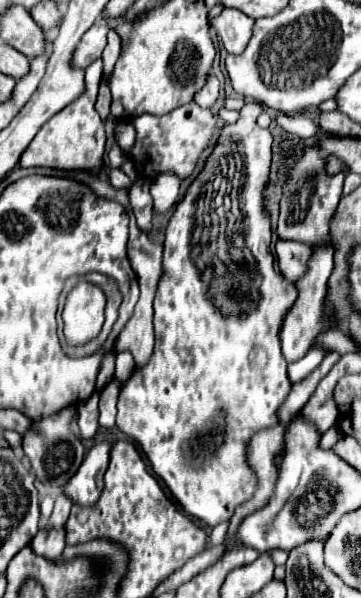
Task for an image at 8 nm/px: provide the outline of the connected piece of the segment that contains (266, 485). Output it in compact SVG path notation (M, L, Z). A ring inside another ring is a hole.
M274 426L272 430L262 430L252 438L252 450L248 450L248 462L256 470L260 478L260 490L256 490L252 502L238 506L230 522L242 522L248 514L264 508L274 494L274 486L278 480L278 464L276 458L284 452L284 426Z

